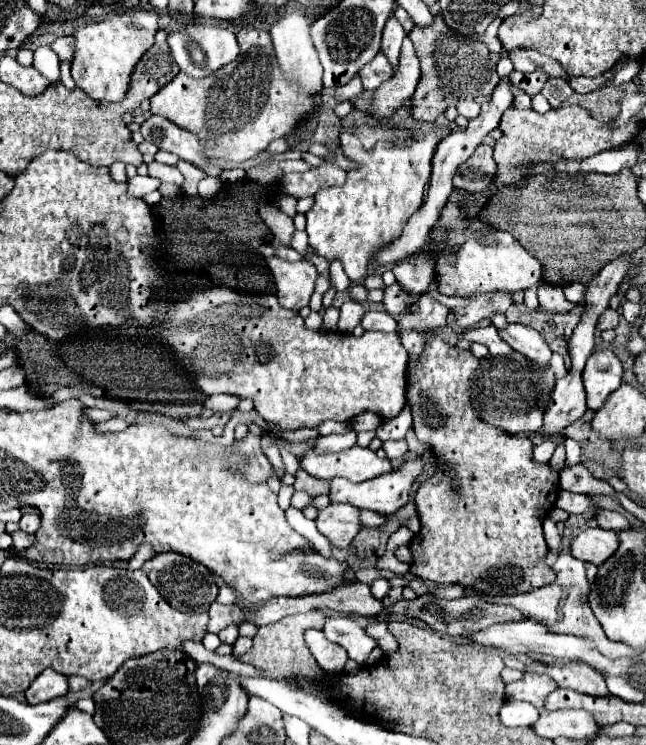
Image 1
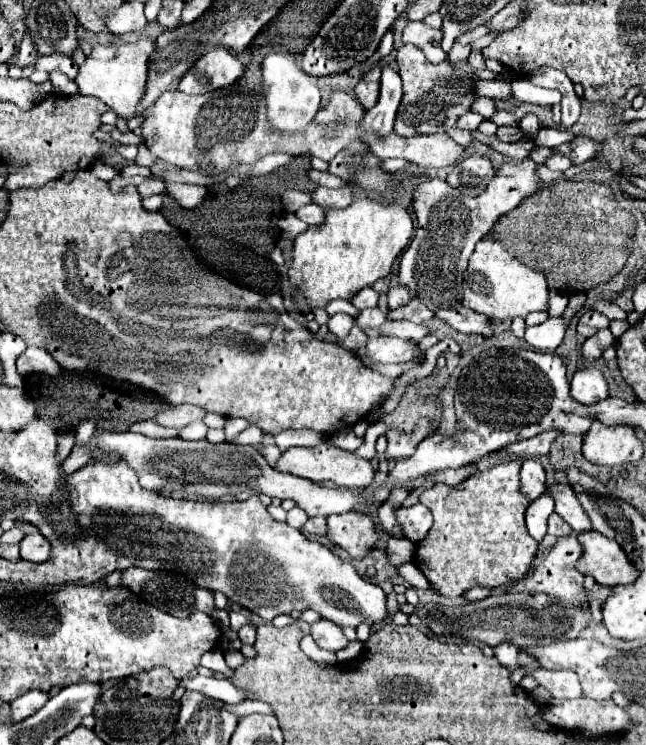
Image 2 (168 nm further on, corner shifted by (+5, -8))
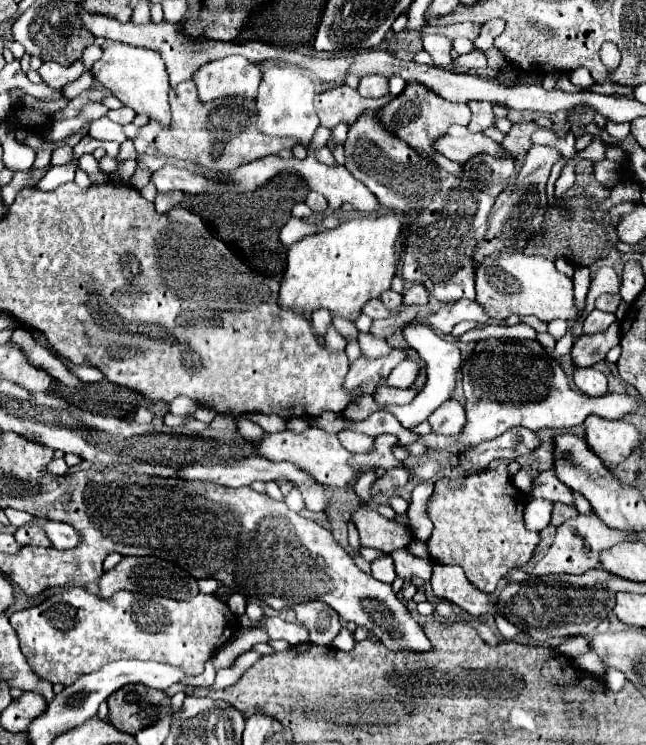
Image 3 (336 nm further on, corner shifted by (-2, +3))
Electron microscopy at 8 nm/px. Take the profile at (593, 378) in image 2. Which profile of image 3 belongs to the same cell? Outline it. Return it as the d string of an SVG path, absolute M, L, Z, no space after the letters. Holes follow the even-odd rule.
M595 366L591 368L575 368L573 380L577 388L587 394L587 396L603 396L607 394L607 376L597 370Z

